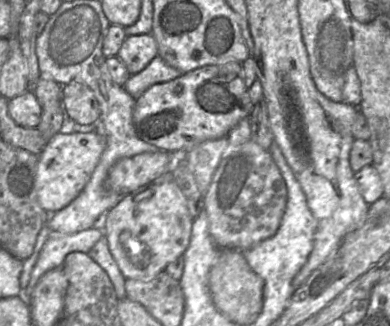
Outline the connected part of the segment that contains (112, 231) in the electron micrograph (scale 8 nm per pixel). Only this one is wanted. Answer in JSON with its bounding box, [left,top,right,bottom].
[104,176,193,281]

